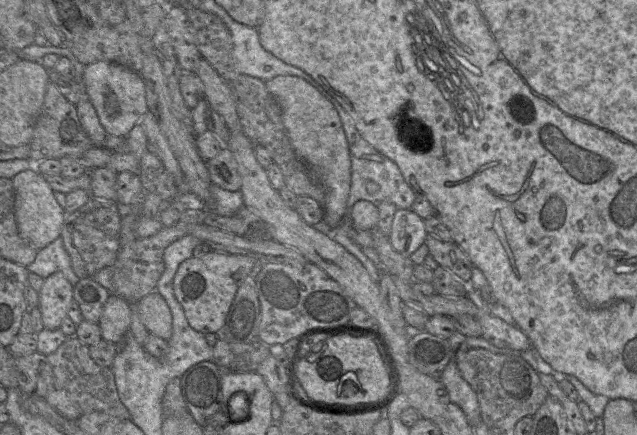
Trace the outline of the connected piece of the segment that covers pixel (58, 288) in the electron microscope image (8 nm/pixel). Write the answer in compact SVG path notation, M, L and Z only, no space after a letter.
M55 272L44 279L39 292L39 308L45 328L60 328L74 301L73 294L72 284L61 272Z

